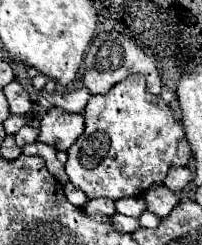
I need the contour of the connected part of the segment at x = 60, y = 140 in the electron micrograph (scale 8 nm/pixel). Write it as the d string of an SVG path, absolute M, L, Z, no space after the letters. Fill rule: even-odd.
M51 107L41 119L39 141L55 147L57 151L67 151L83 133L83 121L85 119L81 113L65 113L57 107Z

